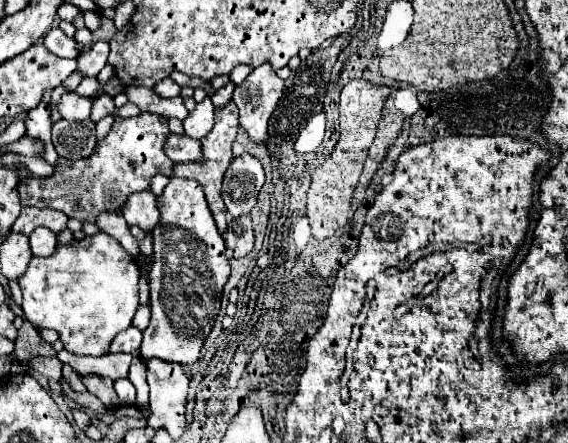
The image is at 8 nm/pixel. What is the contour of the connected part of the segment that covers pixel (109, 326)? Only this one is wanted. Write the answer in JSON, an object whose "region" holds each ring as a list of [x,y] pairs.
{"region":[[[107,233],[87,235],[81,241],[71,245],[57,245],[57,251],[51,257],[33,257],[29,269],[19,277],[23,293],[23,311],[25,319],[35,327],[47,327],[59,333],[63,349],[75,355],[101,357],[109,353],[109,343],[113,337],[127,329],[133,321],[133,315],[139,307],[139,269],[135,259]]]}

